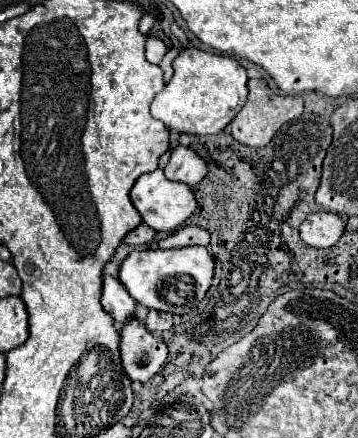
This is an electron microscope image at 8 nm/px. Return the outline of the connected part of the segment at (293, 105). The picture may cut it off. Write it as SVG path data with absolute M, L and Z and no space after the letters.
M250 79L248 81L246 105L232 119L230 131L232 131L232 137L242 145L264 147L284 123L296 119L300 113L302 113L302 97L298 97L298 95L278 95L268 87L268 83L264 79Z

